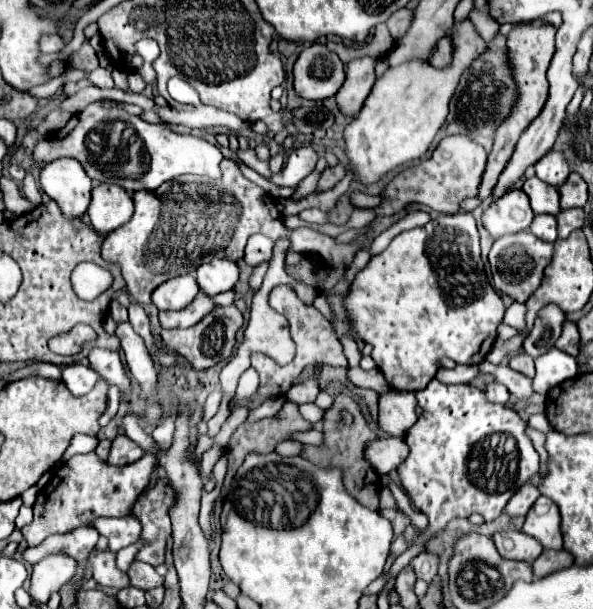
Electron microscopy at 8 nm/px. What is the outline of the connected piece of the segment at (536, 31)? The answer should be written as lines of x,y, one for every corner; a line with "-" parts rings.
514,24
512,32
508,34
508,50
510,50
510,60
512,60
512,66
514,66
514,78
516,78
520,94
518,94
518,102
516,102
510,118
506,118
506,122
496,132
494,148
488,154
488,164
486,164
486,170
482,174
482,182
478,186
476,198
480,198
480,200
490,196
492,188
498,182
500,172
504,170
504,166
508,164
508,160
514,152
514,146
516,146
522,130
526,130
528,122
532,122
540,114
540,110
544,108
544,102
548,98
546,72
548,72
548,66
550,66
550,60
552,60
552,54
554,54
554,36
556,36
554,26
530,26
530,24
522,24
518,28

